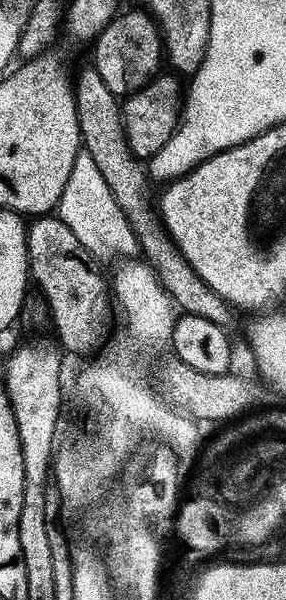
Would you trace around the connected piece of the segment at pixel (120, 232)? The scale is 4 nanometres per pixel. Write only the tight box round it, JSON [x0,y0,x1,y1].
[56,150,139,259]

